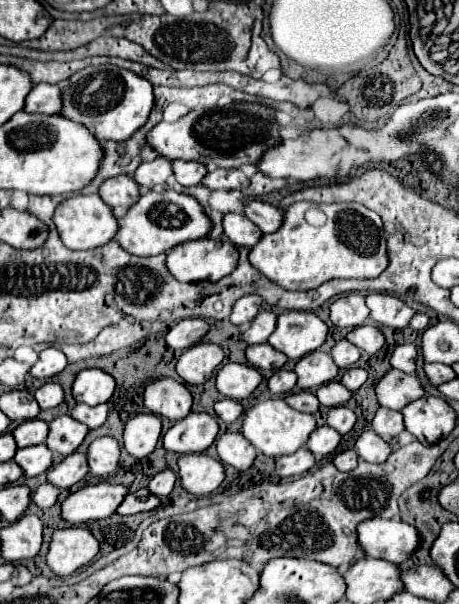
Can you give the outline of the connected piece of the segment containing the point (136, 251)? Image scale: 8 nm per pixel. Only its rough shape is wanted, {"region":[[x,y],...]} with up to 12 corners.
{"region":[[146,191],[114,241],[136,257],[168,253],[210,231],[200,203]]}

